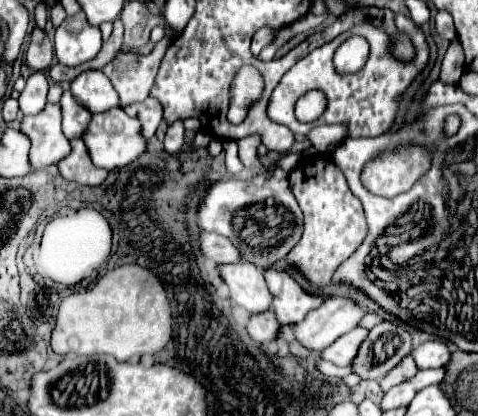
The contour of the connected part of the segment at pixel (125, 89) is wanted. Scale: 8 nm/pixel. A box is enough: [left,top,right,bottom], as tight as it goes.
[101,37,171,107]

